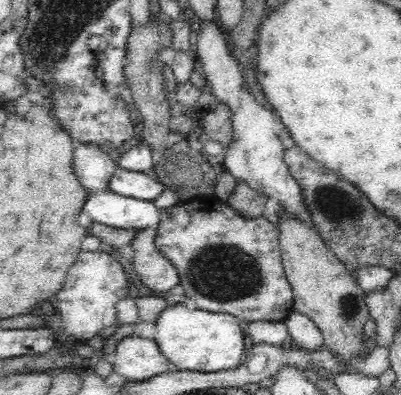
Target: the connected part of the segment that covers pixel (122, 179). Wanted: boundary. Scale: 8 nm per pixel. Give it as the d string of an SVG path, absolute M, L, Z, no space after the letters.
M117 166L107 182L107 189L119 196L154 202L164 185L151 173L127 171Z

